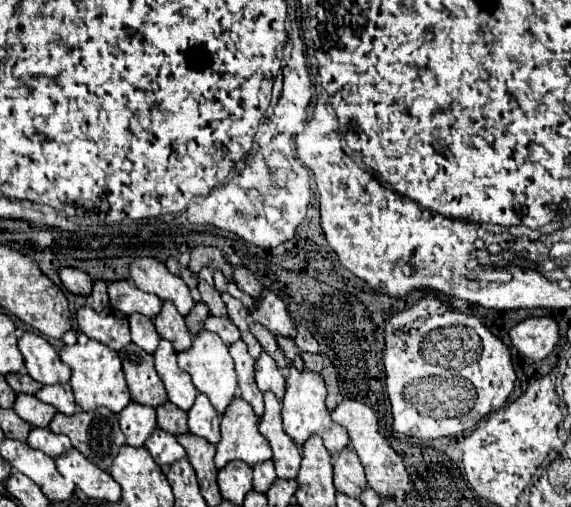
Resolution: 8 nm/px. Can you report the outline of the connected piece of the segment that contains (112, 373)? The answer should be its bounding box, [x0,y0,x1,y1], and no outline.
[61,339,129,413]

